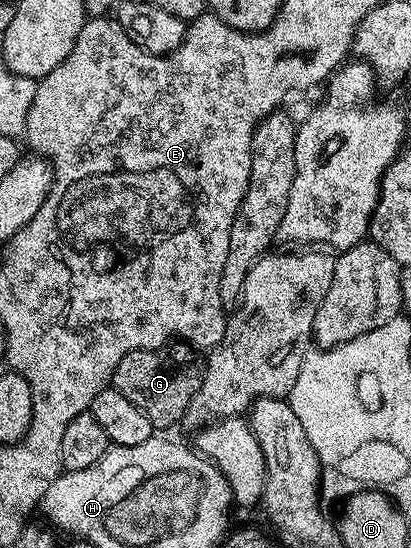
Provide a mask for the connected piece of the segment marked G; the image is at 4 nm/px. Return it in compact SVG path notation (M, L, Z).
M171 342L162 348L138 348L117 362L110 387L125 394L149 418L152 429L171 428L182 421L203 381L204 365L199 356L190 344L182 342Z

